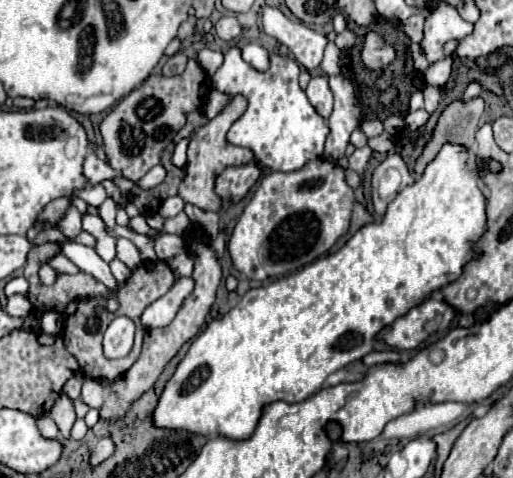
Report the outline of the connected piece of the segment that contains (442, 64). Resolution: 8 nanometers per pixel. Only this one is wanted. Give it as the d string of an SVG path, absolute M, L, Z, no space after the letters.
M445 57L443 61L437 61L437 63L429 65L427 71L425 71L429 85L439 85L439 87L443 87L443 85L447 83L447 79L449 79L451 63L453 63L453 61L451 61L449 57Z

